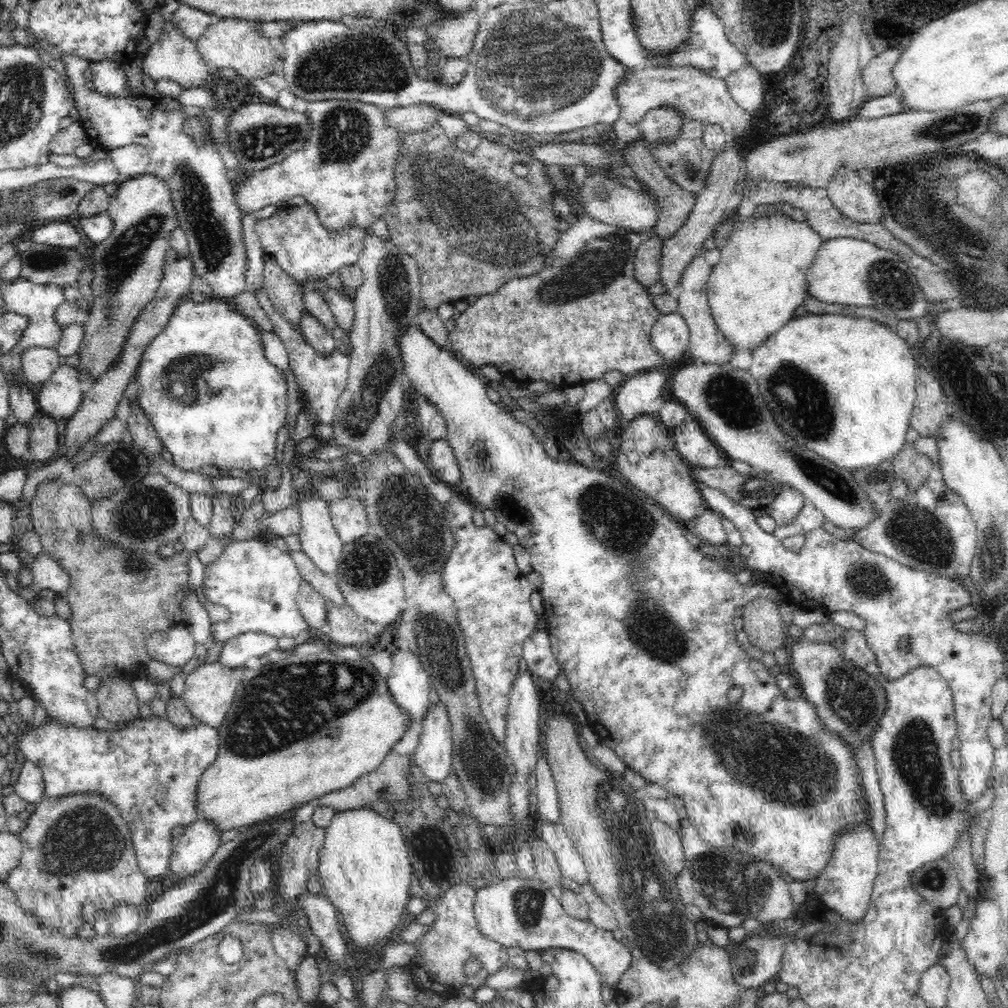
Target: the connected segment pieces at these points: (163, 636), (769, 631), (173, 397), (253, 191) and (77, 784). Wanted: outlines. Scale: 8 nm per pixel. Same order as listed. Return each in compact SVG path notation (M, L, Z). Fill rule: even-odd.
M178 625L164 632L152 632L145 640L145 649L150 659L182 668L195 657L196 643L187 628Z
M756 597L742 608L743 632L753 648L762 653L774 653L779 648L788 647L789 639L777 601Z
M213 297L200 303L181 300L164 330L147 346L131 381L133 392L178 468L198 471L206 464L240 468L250 474L250 483L262 479L269 488L280 486L283 473L276 460L276 434L288 420L287 380L266 358L261 331L228 301Z
M309 101L304 113L310 119L307 144L288 159L250 175L235 193L237 210L240 214L253 214L261 208L274 206L300 195L318 211L320 221L328 231L337 231L344 224L356 224L356 227L369 231L371 224L383 216L385 206L395 195L393 162L398 152L400 131L387 126L383 109L360 101Z
M154 714L148 718L132 718L122 730L108 732L47 718L40 727L25 728L18 739L23 758L34 762L42 770L45 798L60 799L62 796L88 794L103 796L107 802L115 804L115 810L131 832L140 870L150 879L167 871L175 843L172 837L174 826L186 828L197 818L197 782L219 751L219 732L216 727L197 721L189 727L178 728L166 718Z

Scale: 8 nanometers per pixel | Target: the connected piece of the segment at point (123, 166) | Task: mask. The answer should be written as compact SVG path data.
M140 144L116 148L109 152L109 158L115 164L123 180L147 173L149 153Z

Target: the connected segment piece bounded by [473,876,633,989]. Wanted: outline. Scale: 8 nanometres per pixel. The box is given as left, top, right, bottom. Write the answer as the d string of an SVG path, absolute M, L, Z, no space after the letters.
M496 878L490 886L479 888L473 911L480 932L503 948L518 946L522 950L566 948L586 957L600 974L604 986L612 989L633 962L631 948L618 941L612 932L598 928L589 919L576 919L563 909L555 890L538 878Z

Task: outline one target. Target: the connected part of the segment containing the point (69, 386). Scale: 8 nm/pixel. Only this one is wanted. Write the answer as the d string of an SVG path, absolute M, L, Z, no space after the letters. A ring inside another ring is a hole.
M62 364L35 390L37 404L63 424L78 410L81 400L76 367Z

